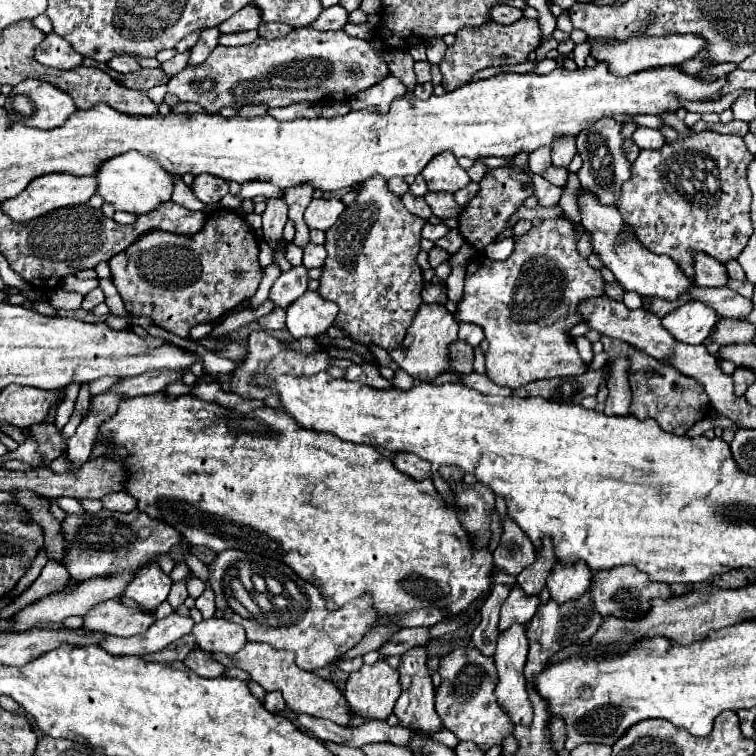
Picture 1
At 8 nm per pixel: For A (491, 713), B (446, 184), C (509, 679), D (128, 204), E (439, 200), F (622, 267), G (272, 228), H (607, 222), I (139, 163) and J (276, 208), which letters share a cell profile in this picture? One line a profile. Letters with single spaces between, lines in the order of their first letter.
A
B
C
D I
E
F H
G J

